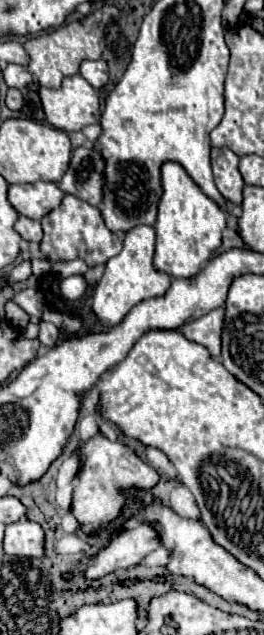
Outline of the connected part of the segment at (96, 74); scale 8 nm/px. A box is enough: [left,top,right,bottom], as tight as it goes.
[81,58,109,88]

